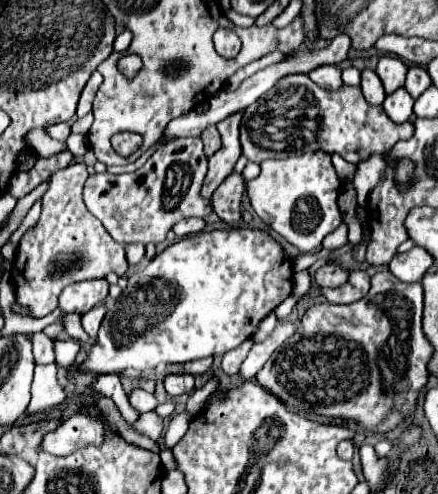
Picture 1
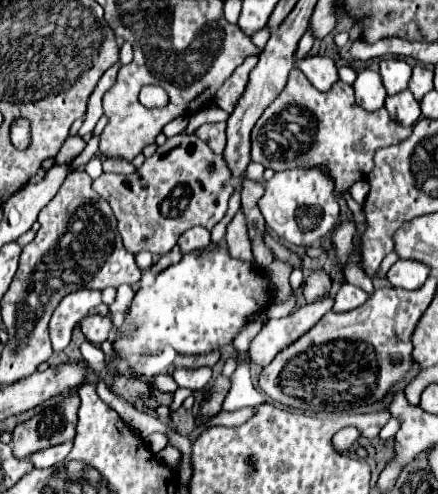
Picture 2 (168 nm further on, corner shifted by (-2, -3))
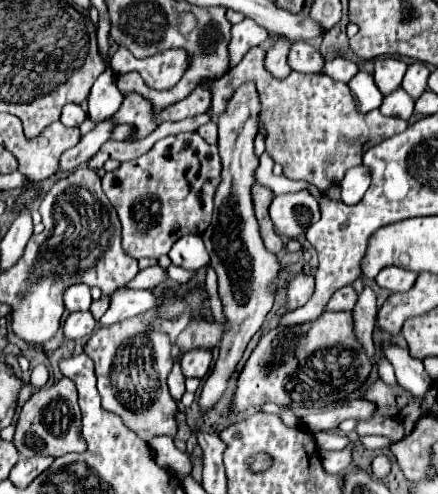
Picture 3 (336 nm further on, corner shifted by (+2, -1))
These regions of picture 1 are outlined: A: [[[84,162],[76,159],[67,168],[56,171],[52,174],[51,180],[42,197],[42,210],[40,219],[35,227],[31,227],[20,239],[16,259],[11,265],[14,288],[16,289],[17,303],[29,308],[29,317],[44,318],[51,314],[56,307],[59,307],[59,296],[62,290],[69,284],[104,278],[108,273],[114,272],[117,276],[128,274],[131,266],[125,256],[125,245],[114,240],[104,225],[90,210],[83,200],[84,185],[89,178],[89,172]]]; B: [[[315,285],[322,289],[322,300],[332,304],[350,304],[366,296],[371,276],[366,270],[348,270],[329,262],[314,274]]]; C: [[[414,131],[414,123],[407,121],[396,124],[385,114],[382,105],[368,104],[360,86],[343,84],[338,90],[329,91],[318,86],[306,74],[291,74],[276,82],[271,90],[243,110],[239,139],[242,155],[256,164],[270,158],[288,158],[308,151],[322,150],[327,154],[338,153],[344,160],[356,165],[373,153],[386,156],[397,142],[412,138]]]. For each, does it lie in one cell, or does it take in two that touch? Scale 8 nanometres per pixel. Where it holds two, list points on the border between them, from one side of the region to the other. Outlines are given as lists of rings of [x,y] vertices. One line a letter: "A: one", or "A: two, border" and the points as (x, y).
A: one
B: two, border (351, 271), (347, 280), (341, 285), (337, 287), (324, 287), (322, 289)
C: one

